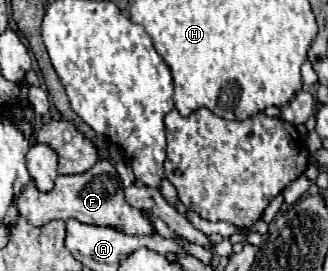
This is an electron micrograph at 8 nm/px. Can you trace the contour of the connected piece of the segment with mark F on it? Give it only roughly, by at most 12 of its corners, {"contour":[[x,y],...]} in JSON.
{"contour":[[98,161],[58,175],[52,191],[30,183],[16,197],[34,227],[78,219],[126,235],[156,233],[130,207],[116,169]]}

